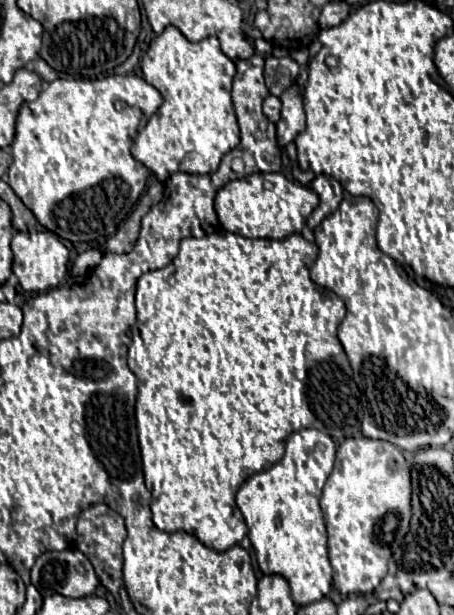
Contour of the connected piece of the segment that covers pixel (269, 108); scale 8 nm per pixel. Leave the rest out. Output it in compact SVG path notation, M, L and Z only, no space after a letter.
M269 94L263 102L263 112L265 116L271 120L271 122L277 122L279 120L279 112L281 112L281 100L273 94Z

